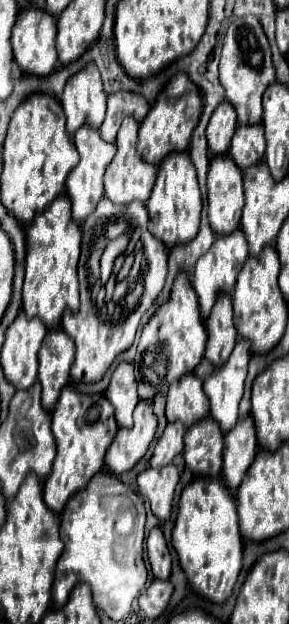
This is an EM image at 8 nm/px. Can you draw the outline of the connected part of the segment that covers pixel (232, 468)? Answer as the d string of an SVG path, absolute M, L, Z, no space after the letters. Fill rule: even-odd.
M249 418L239 420L231 432L225 434L223 450L223 480L231 490L237 490L247 468L253 464L257 454L255 424Z

